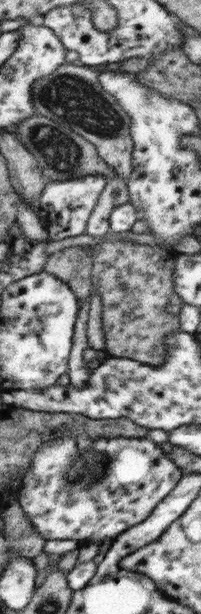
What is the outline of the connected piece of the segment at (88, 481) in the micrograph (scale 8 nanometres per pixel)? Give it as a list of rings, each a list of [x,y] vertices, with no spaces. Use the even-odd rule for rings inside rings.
[[[59,437],[40,443],[30,469],[22,478],[18,503],[24,508],[32,526],[47,540],[76,540],[83,545],[106,537],[116,538],[124,530],[144,522],[155,507],[171,493],[183,477],[183,470],[165,454],[160,445],[148,437]]]

